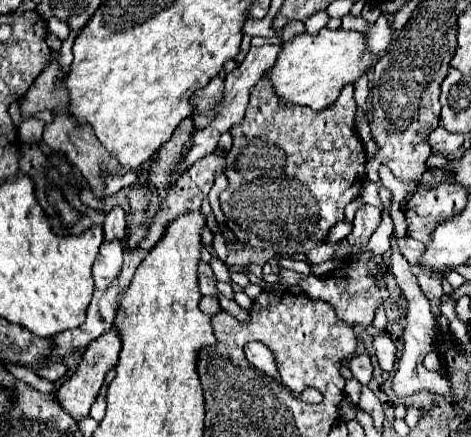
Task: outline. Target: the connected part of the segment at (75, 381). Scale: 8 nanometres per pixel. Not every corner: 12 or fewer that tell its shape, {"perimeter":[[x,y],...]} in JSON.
{"perimeter":[[112,325],[82,353],[56,397],[78,421],[118,363]]}

